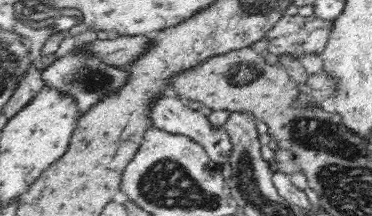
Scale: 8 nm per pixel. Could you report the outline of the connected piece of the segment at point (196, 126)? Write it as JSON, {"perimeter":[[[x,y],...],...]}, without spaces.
{"perimeter":[[[169,92],[168,95],[162,94],[162,97],[158,97],[156,101],[152,101],[149,113],[150,120],[152,120],[152,124],[154,124],[157,129],[191,137],[192,140],[204,146],[204,150],[206,150],[210,159],[219,166],[229,162],[232,142],[226,129],[224,129],[224,127],[214,128],[204,114],[198,110],[192,110],[185,104],[185,101],[183,101],[181,97],[177,97]]]}

